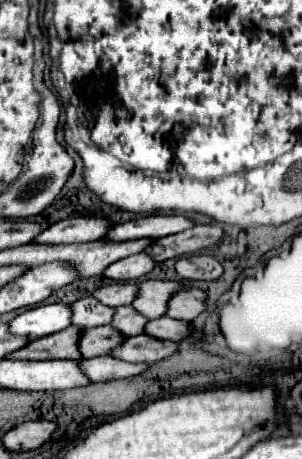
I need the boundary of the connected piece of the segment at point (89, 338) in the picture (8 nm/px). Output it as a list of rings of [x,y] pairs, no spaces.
[[[101,326],[101,328],[85,328],[81,338],[81,354],[83,358],[95,358],[95,356],[107,356],[115,348],[119,348],[127,336],[123,336],[113,326]]]

